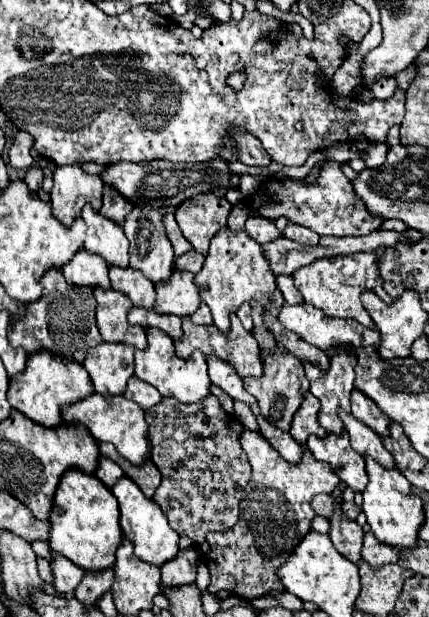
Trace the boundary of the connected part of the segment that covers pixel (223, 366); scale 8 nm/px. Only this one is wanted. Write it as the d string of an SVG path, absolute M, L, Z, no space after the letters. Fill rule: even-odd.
M207 356L207 368L209 368L209 378L215 386L225 390L231 398L241 400L245 404L253 404L255 398L243 388L243 378L235 372L231 364L225 360L219 360L217 356Z

